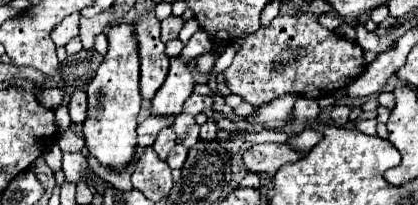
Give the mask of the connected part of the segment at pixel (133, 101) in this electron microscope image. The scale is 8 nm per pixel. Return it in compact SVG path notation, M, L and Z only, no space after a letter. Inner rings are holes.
M113 25L107 33L109 53L99 65L97 75L87 87L87 119L83 121L83 135L89 153L111 171L123 171L133 163L137 149L137 113L141 107L139 93L139 55L131 25Z

